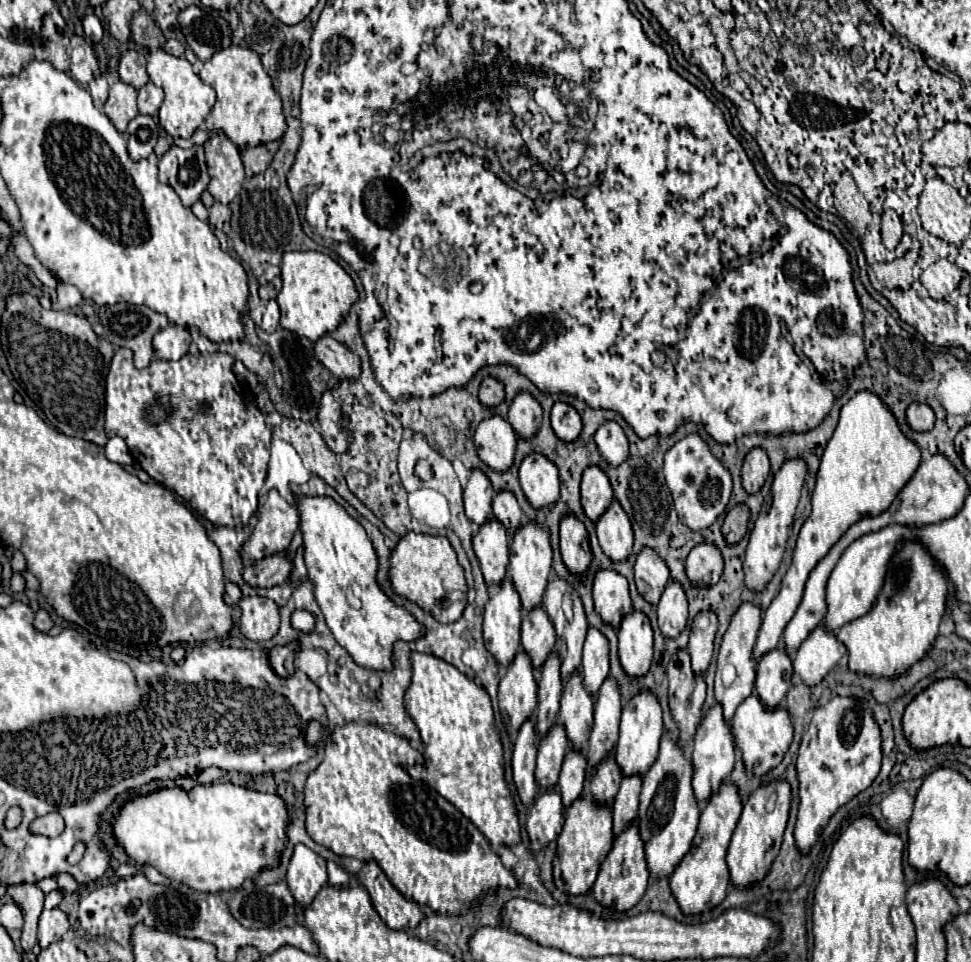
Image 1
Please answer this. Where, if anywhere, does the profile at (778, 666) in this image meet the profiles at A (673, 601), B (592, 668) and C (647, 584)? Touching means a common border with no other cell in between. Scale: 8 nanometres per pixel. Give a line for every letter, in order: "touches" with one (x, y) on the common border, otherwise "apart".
A: apart
B: apart
C: apart

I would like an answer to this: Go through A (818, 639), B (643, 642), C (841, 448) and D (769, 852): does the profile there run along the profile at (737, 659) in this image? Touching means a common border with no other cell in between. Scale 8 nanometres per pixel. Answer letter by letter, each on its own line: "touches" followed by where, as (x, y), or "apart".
A: apart
B: apart
C: touches (755, 639)
D: apart

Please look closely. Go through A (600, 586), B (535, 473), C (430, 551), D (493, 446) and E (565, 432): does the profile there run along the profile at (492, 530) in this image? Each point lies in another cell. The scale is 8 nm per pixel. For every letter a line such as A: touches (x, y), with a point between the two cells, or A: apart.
A: apart
B: apart
C: apart
D: apart
E: apart

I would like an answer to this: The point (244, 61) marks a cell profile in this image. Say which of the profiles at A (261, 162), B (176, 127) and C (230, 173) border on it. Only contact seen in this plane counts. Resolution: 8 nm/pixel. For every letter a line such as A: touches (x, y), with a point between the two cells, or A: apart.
A: touches (259, 143)
B: touches (215, 95)
C: touches (226, 137)

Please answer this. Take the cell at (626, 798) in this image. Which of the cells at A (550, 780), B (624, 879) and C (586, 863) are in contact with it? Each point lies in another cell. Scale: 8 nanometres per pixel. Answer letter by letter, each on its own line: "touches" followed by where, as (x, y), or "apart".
A: apart
B: touches (624, 829)
C: touches (612, 821)

